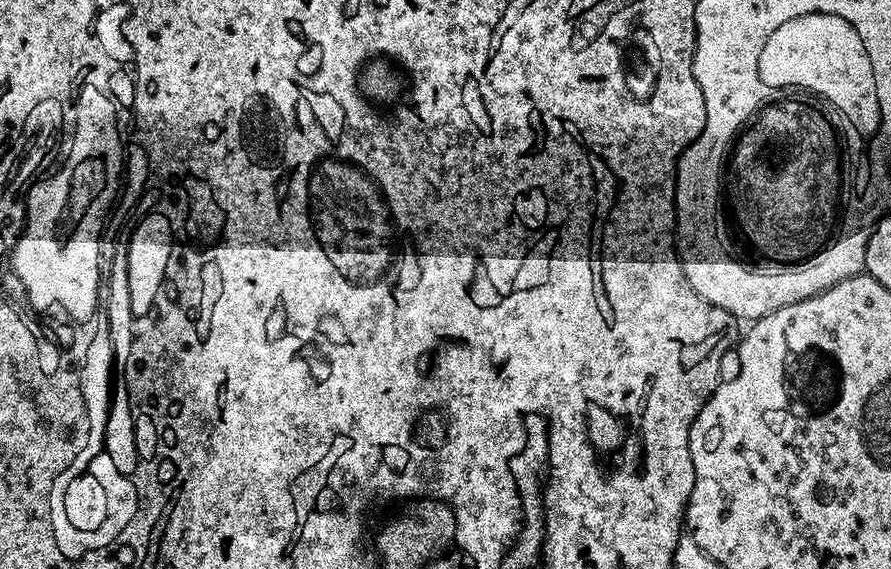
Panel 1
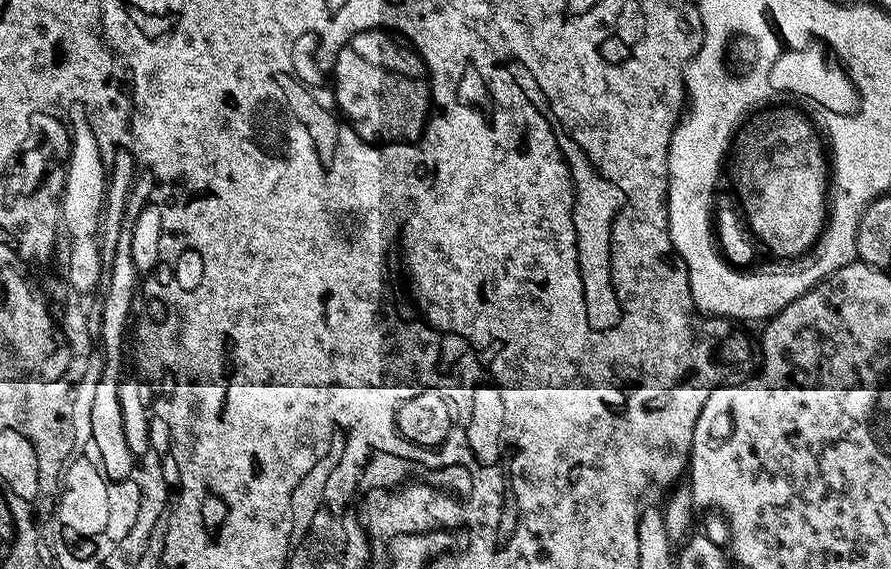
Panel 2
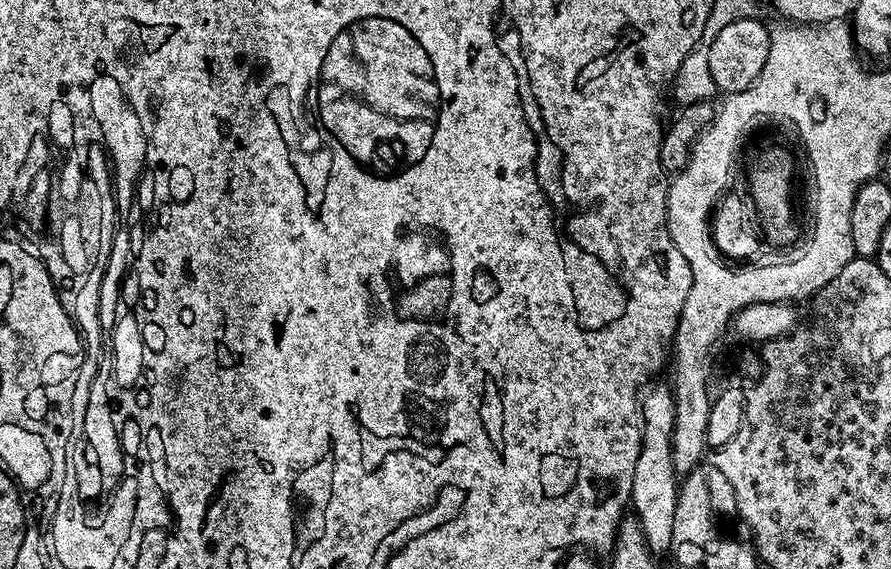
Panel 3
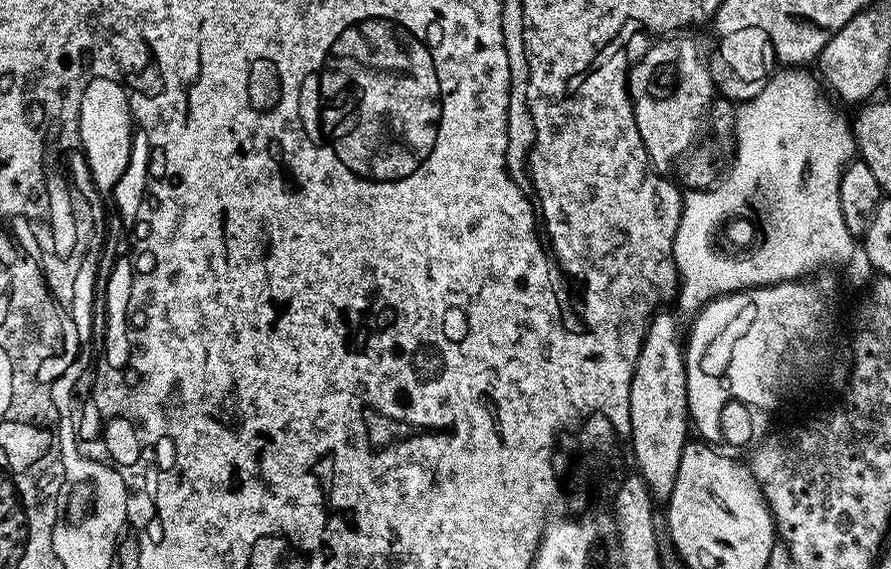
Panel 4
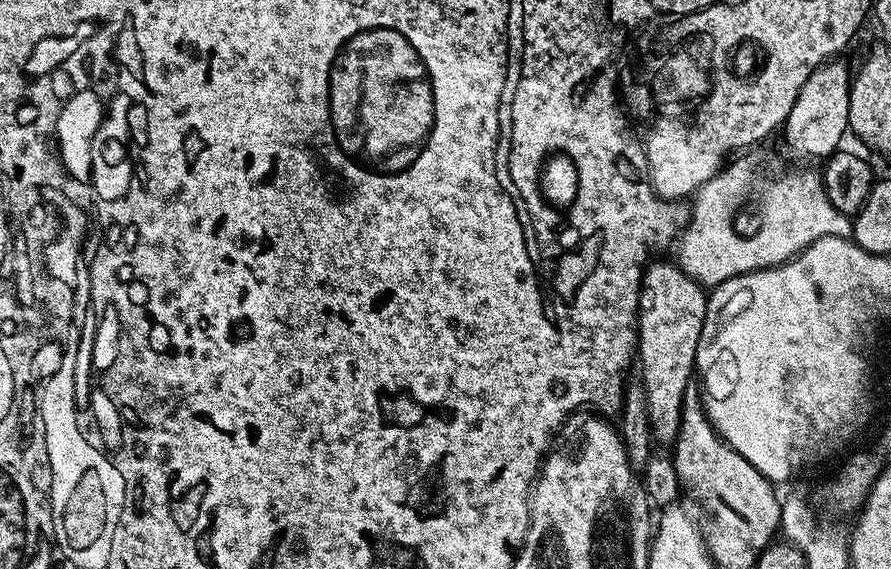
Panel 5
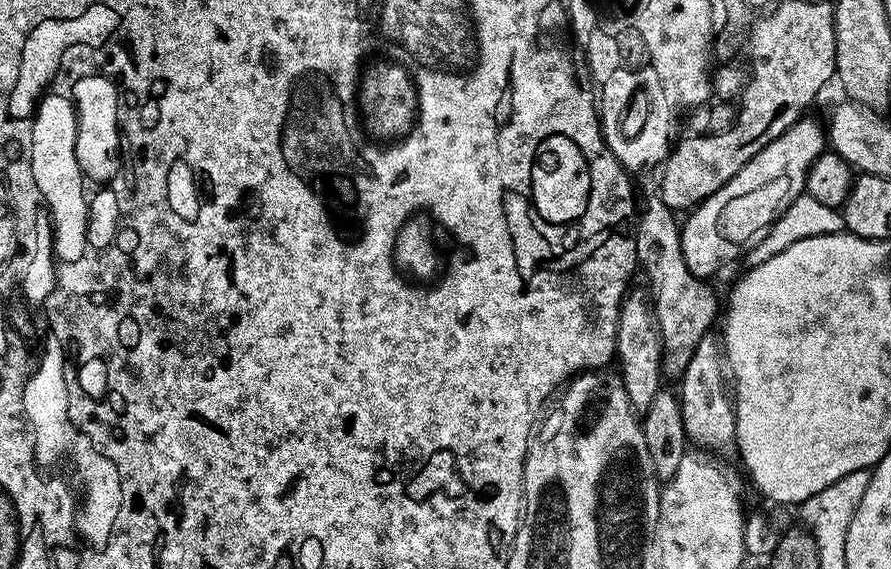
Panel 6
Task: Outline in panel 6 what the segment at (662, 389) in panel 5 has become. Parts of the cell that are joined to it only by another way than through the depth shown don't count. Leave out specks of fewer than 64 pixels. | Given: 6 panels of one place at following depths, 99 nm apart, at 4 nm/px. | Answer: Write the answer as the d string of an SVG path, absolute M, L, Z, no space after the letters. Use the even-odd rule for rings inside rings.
M652 194L645 204L643 201L634 224L636 260L648 280L653 316L664 346L662 372L665 377L672 377L672 380L679 379L689 365L698 342L709 335L720 312L716 296L707 285L709 283L695 276L686 266L681 248L681 227L674 216L673 209L668 208L657 195Z

